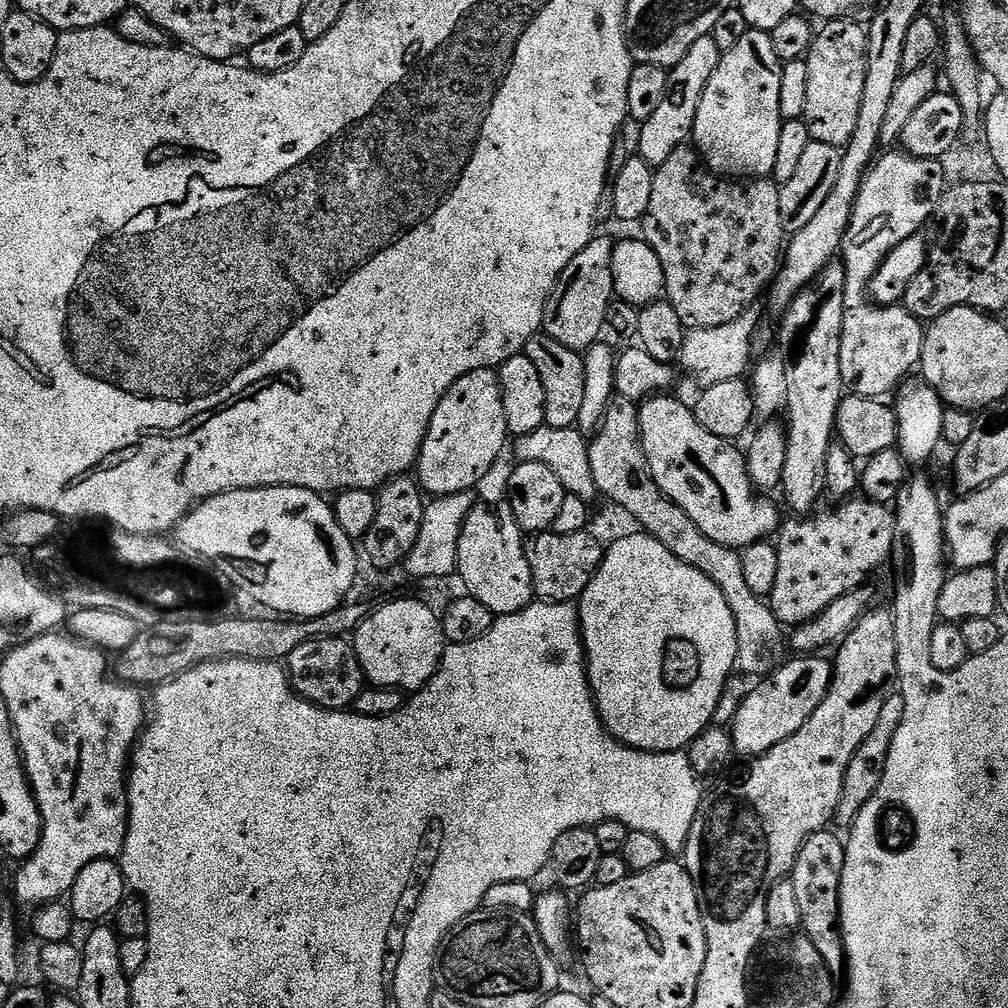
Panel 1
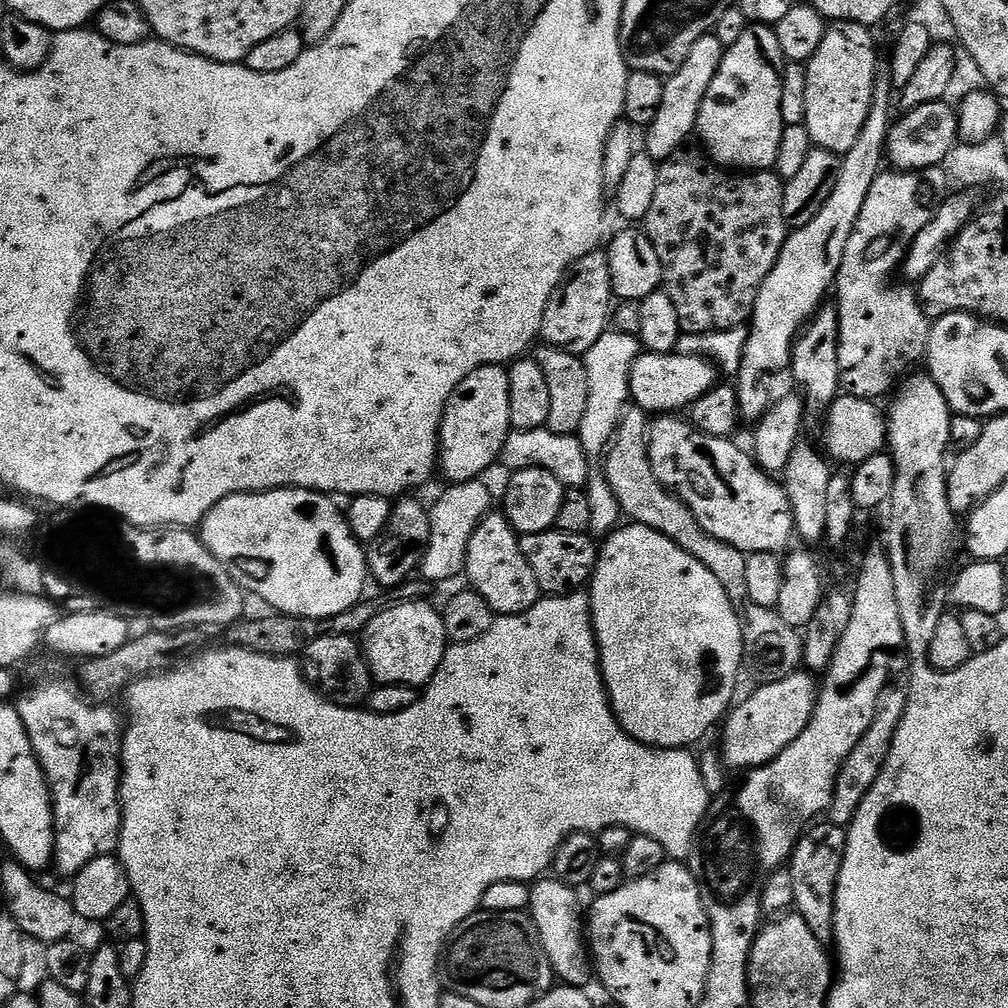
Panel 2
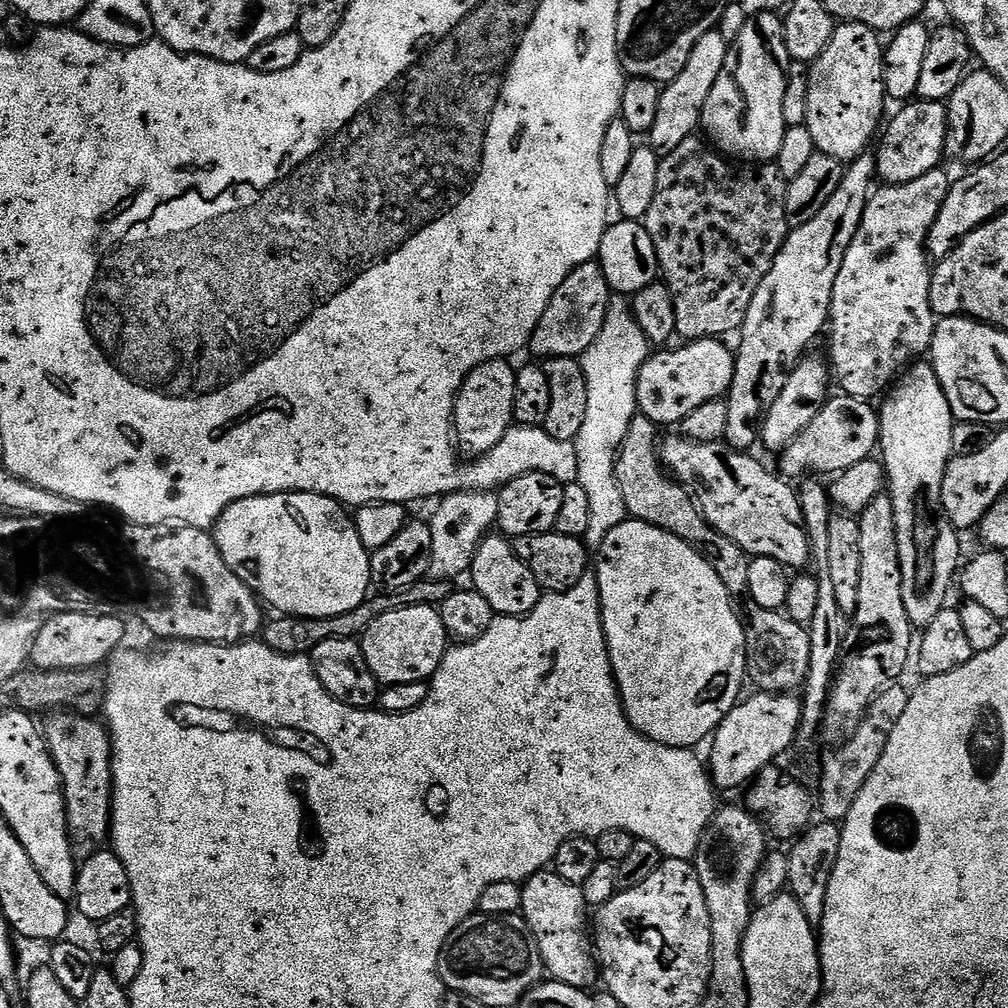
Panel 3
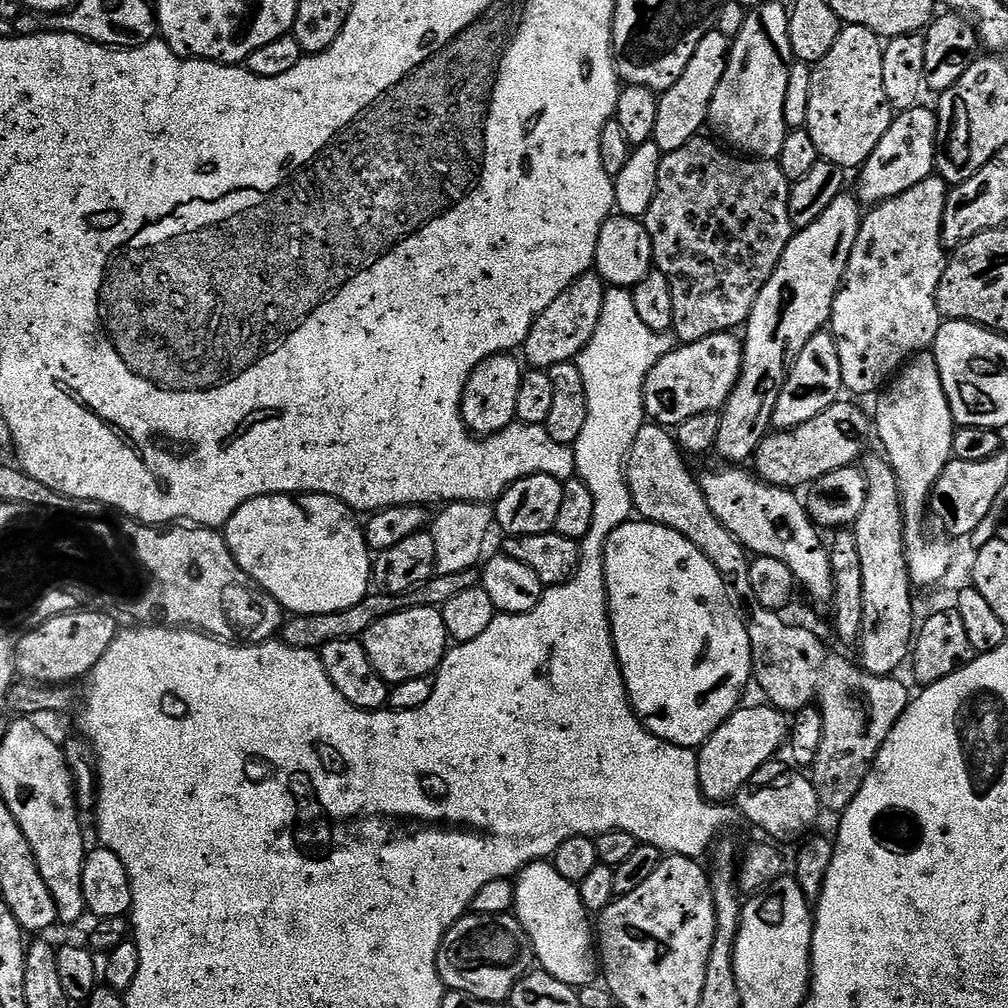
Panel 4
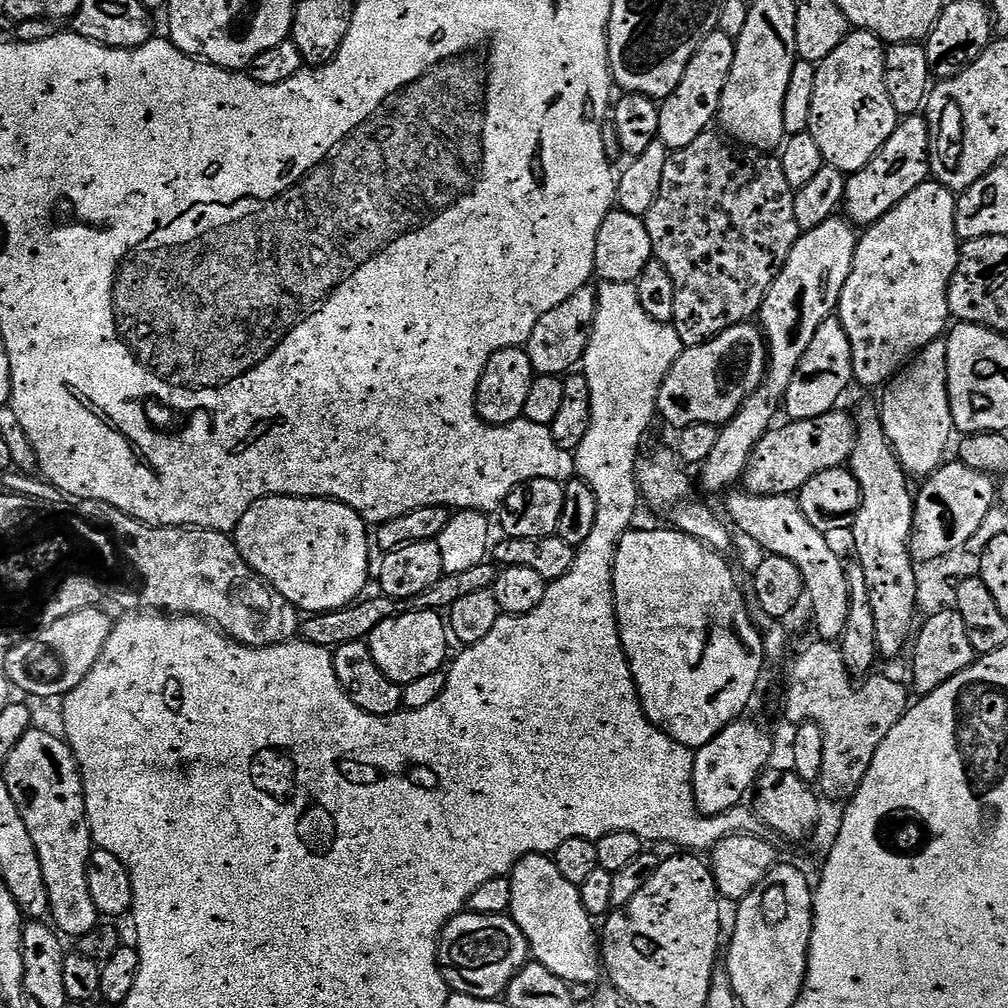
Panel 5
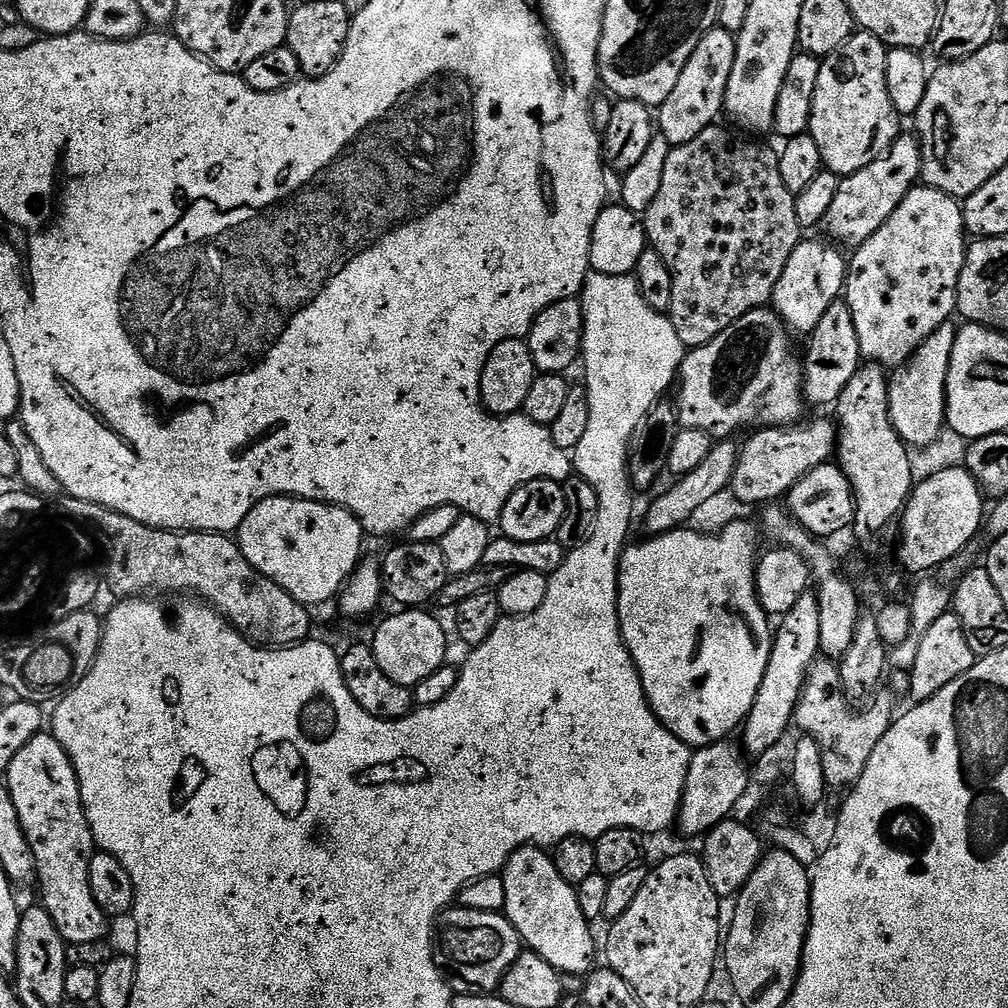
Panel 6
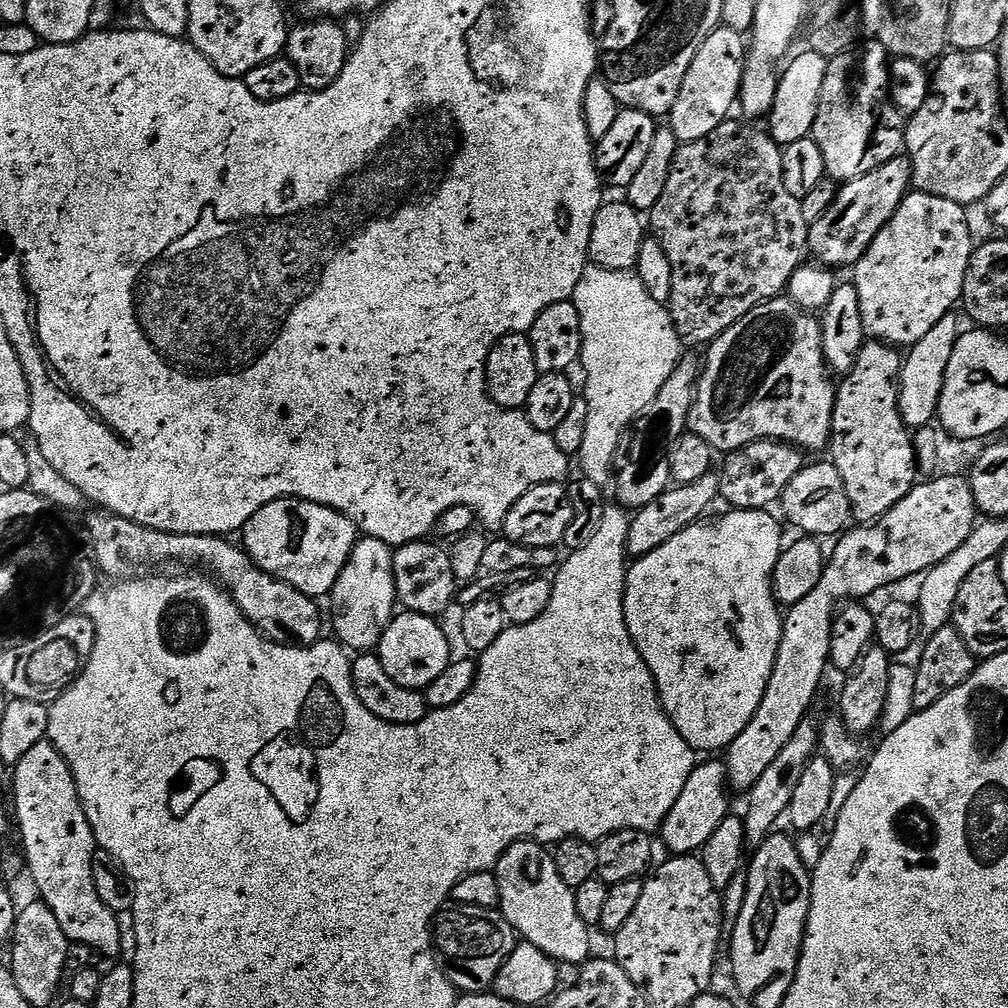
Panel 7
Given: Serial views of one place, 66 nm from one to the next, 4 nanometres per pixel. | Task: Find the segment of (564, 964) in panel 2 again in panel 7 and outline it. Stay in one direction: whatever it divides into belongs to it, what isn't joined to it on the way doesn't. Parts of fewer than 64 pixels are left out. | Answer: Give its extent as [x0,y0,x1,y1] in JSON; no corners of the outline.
[494,839,593,966]

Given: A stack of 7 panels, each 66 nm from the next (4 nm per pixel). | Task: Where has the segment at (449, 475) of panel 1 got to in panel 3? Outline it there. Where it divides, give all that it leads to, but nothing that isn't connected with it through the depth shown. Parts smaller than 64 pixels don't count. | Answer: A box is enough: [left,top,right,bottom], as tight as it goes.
[454,359,517,454]

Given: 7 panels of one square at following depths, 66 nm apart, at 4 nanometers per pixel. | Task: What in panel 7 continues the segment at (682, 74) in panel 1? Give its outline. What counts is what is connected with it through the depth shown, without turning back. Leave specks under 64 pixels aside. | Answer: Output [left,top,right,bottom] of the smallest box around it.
[670,26,748,144]

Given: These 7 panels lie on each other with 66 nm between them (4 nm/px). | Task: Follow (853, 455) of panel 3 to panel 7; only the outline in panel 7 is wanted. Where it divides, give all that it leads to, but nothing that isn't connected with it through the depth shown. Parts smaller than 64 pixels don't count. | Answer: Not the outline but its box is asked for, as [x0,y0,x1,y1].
[719,440,806,510]

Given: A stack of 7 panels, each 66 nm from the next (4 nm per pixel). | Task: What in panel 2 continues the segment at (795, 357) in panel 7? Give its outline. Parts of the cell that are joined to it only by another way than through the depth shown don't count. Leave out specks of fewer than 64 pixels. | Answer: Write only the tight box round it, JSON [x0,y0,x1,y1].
[630,351,718,414]

